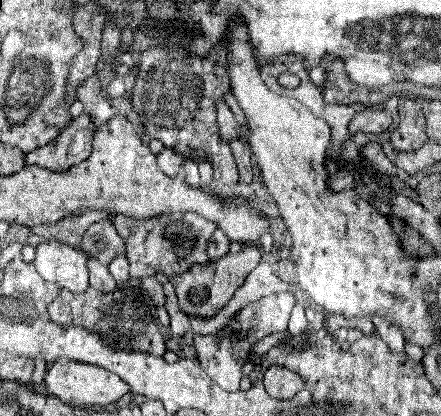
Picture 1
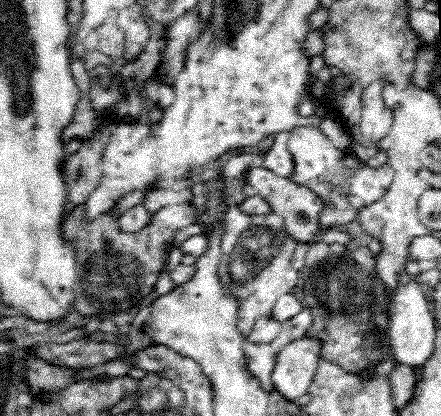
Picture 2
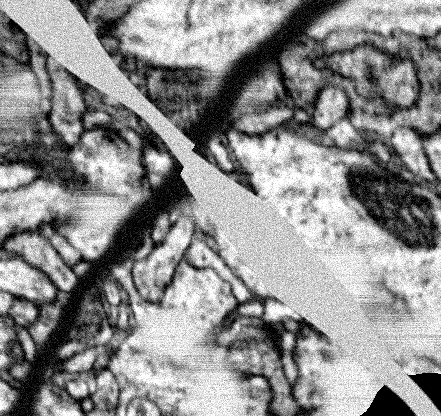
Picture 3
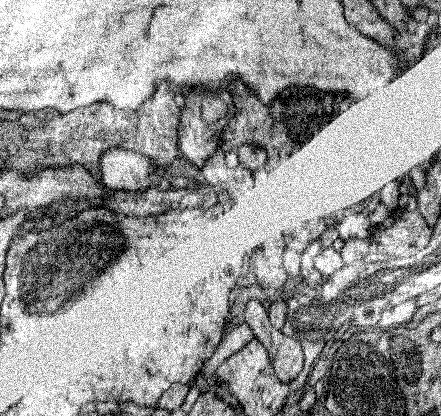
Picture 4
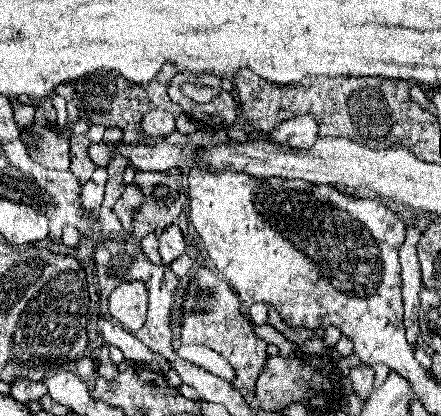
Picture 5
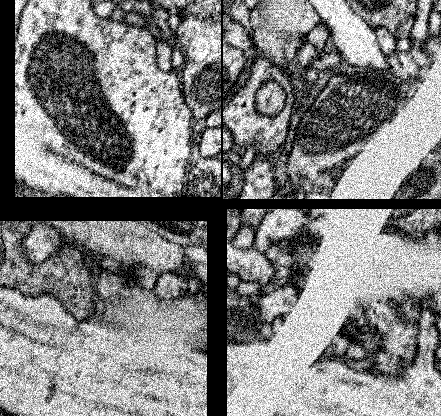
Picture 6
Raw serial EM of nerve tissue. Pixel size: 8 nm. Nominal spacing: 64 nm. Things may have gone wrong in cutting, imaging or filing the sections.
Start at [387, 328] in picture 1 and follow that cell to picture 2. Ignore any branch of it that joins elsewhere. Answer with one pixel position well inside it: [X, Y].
[317, 18]

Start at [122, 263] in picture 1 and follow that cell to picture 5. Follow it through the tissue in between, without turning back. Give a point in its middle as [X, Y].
[14, 220]

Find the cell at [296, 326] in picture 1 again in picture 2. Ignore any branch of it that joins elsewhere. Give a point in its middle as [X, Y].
[243, 78]

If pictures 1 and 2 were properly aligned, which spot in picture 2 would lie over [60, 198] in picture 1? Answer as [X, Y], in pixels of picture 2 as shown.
[236, 375]

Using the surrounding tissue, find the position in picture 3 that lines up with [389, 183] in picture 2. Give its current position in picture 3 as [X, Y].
[173, 375]

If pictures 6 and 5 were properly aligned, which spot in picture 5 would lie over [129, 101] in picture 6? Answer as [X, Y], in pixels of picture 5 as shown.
[276, 253]

